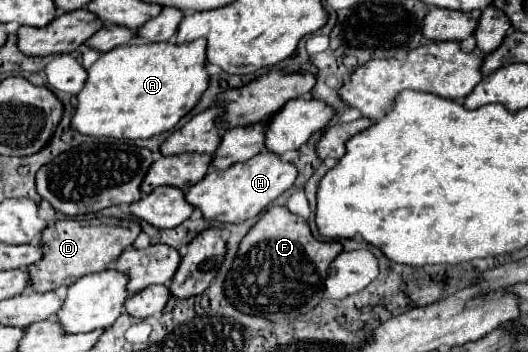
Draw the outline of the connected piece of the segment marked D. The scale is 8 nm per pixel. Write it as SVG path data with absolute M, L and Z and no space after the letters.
M113 217L101 219L61 219L53 225L47 225L41 231L43 259L35 265L29 265L29 289L37 293L53 291L57 287L67 287L73 279L79 279L87 273L103 271L129 247L135 237L141 233L141 227L135 221L119 221Z

